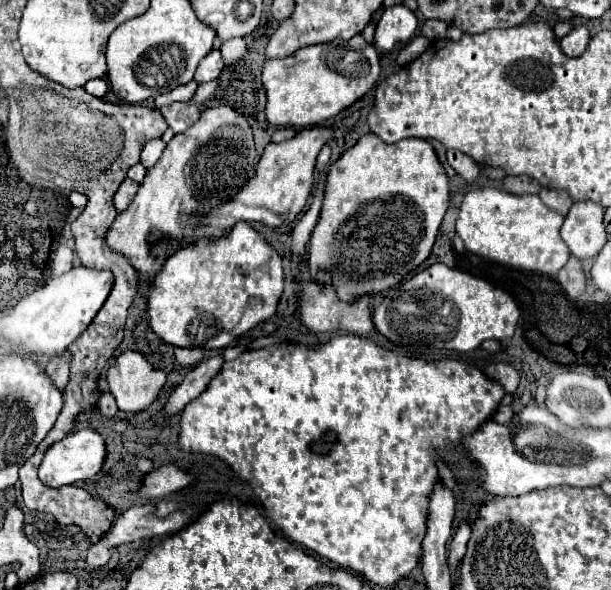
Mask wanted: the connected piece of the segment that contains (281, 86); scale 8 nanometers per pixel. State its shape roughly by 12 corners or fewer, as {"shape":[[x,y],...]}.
{"shape":[[361,37],[263,67],[267,119],[319,125],[363,97],[379,53]]}

